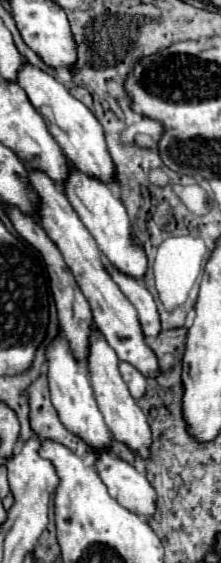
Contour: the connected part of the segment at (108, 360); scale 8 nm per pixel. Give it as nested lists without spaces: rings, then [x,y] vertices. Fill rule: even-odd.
[[[92,328],[92,332],[90,332],[90,352],[88,352],[88,358],[86,358],[86,366],[88,366],[88,376],[90,376],[90,382],[92,382],[92,390],[94,390],[94,398],[98,402],[98,408],[100,408],[112,436],[116,440],[124,442],[128,448],[136,450],[142,458],[148,458],[150,426],[146,422],[144,412],[140,410],[140,406],[132,398],[128,386],[124,384],[124,380],[118,372],[118,362],[120,360],[116,356],[116,352],[110,348],[110,344],[102,336],[102,332],[98,328]]]

